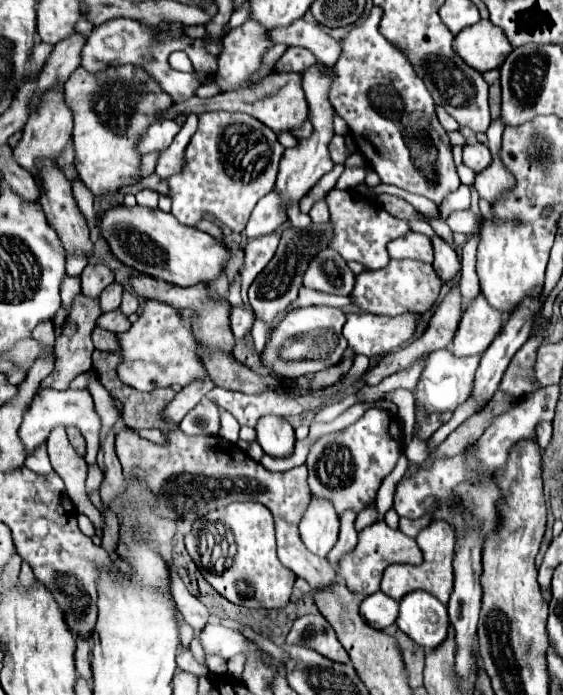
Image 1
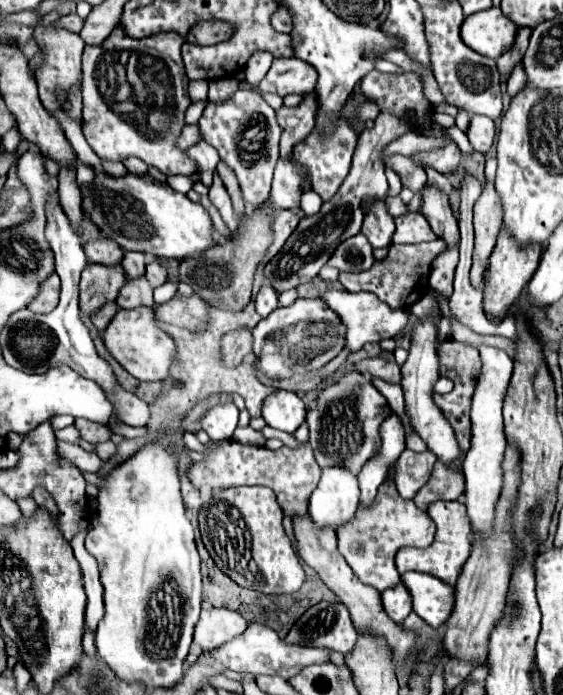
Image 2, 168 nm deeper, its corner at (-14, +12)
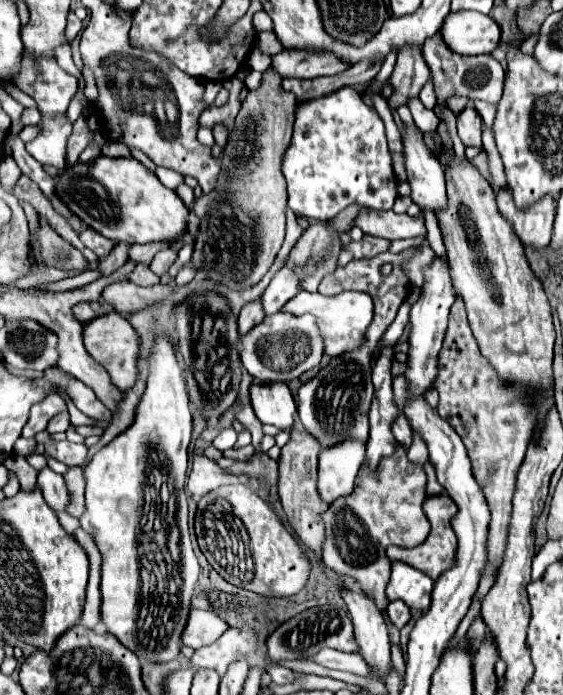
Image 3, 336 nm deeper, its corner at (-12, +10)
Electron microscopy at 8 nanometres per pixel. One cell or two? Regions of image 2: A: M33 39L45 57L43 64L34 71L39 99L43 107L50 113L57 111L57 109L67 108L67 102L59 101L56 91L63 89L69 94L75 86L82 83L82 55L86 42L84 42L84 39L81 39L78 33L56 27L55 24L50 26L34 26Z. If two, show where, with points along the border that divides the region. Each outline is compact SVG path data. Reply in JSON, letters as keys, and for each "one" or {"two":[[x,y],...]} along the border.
{"A":"one"}

